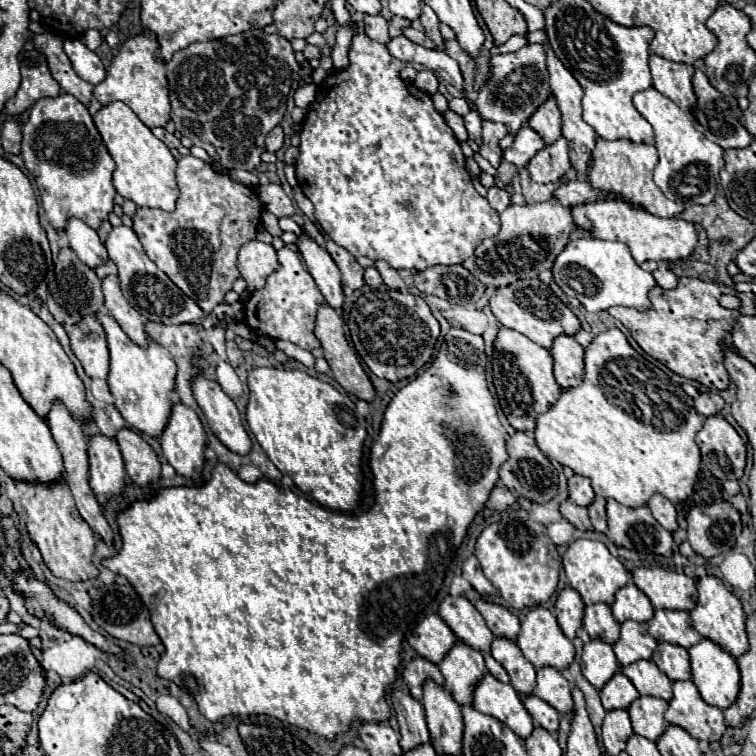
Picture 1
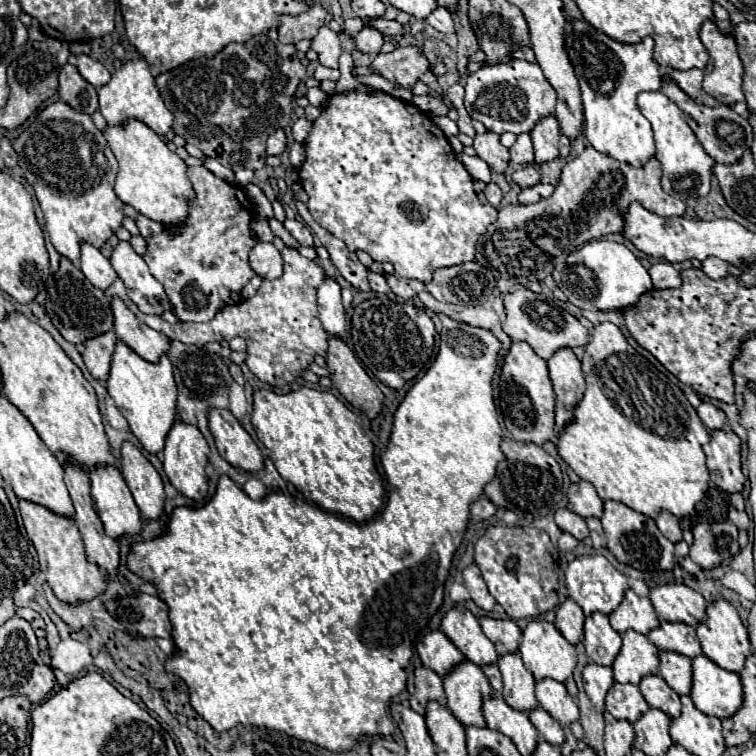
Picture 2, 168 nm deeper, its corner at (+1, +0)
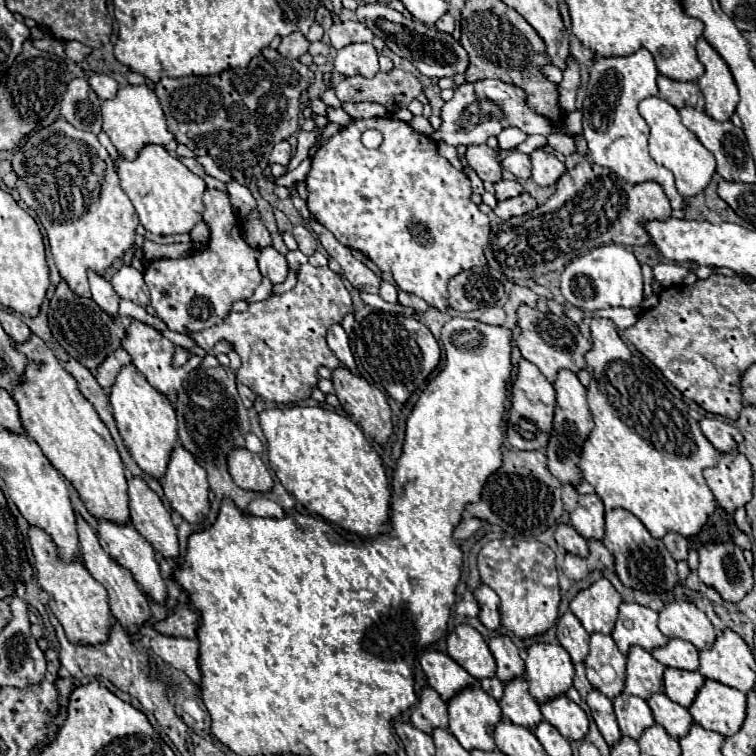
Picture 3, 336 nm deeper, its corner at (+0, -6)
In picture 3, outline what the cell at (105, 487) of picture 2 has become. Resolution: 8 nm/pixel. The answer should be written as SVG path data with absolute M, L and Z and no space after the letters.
M99 519L99 539L101 539L101 545L103 549L111 555L111 559L115 559L119 565L127 567L135 581L141 585L141 589L151 595L155 601L165 601L167 597L167 591L165 591L165 583L159 575L159 565L155 561L155 555L153 555L153 547L151 543L135 529L135 525L131 521L125 521L125 523L115 523L115 521L107 521L107 519Z

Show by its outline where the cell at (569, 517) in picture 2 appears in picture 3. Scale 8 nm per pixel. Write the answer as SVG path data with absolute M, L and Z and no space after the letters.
M563 523L563 525L559 525L555 529L555 541L559 545L563 545L565 551L569 551L569 553L575 553L579 557L587 557L589 555L587 541L569 523Z

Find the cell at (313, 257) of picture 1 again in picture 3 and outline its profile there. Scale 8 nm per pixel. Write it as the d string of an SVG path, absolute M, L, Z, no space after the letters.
M331 323L327 329L327 343L329 349L337 355L337 359L341 361L341 365L349 367L351 371L357 371L351 347L349 347L349 337L345 333L345 329L341 327L341 323Z

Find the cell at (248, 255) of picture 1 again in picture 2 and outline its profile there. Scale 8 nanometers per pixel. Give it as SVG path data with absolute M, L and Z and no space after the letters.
M256 243L250 251L250 265L262 279L278 279L282 275L282 257L272 243Z

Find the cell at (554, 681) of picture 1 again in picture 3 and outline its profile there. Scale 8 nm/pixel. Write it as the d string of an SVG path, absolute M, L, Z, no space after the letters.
M565 695L541 703L541 713L567 739L579 741L587 735L585 711Z

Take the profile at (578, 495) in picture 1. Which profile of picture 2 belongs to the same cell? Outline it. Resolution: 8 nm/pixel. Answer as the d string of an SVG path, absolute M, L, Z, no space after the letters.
M580 481L580 483L572 483L570 491L568 491L568 507L570 511L574 511L576 515L586 517L600 517L602 515L602 499L598 497L596 489L592 483L588 481Z

